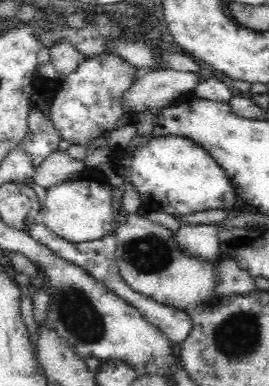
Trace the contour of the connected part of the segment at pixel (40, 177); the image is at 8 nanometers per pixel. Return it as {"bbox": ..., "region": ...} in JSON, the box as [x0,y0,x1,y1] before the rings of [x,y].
{"bbox":[33,147,89,189],"region":[[[60,147],[36,166],[33,180],[47,189],[49,186],[70,180],[79,172],[89,173],[86,164],[82,160],[72,159],[64,147]]]}

